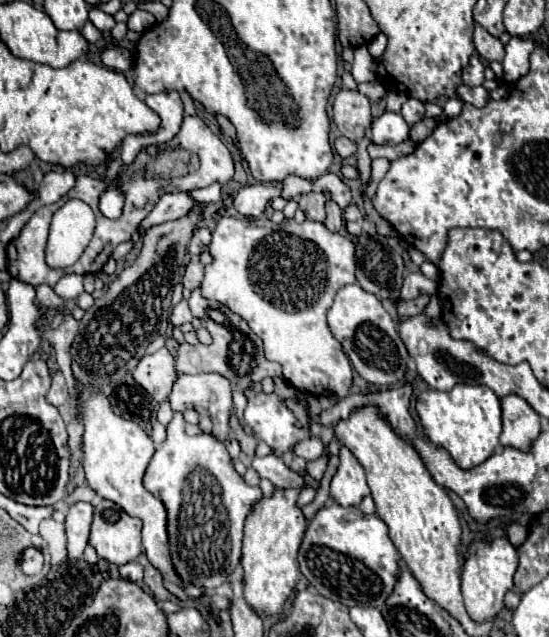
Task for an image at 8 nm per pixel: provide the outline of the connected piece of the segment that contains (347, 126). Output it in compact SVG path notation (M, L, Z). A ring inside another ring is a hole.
M341 89L335 95L333 101L333 121L339 127L341 135L351 139L353 143L359 143L371 125L371 107L369 99L361 95L359 91L349 91ZM337 113L337 119L335 119Z

